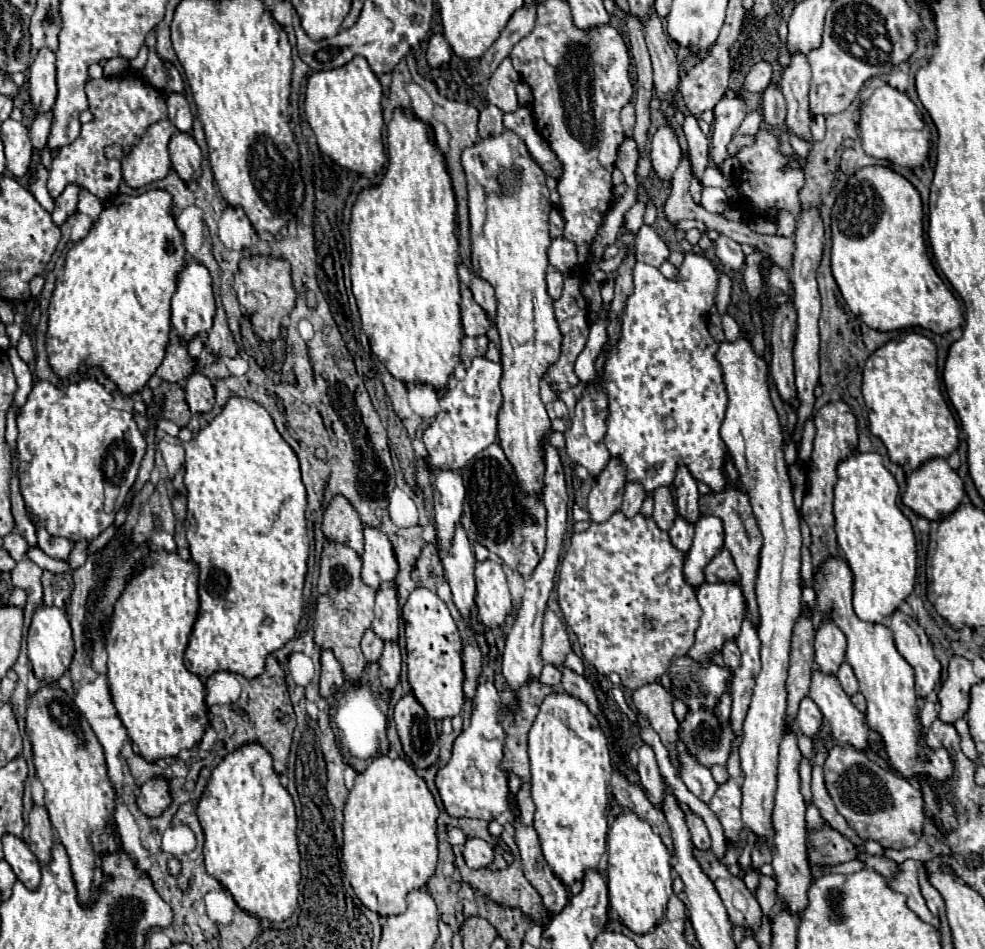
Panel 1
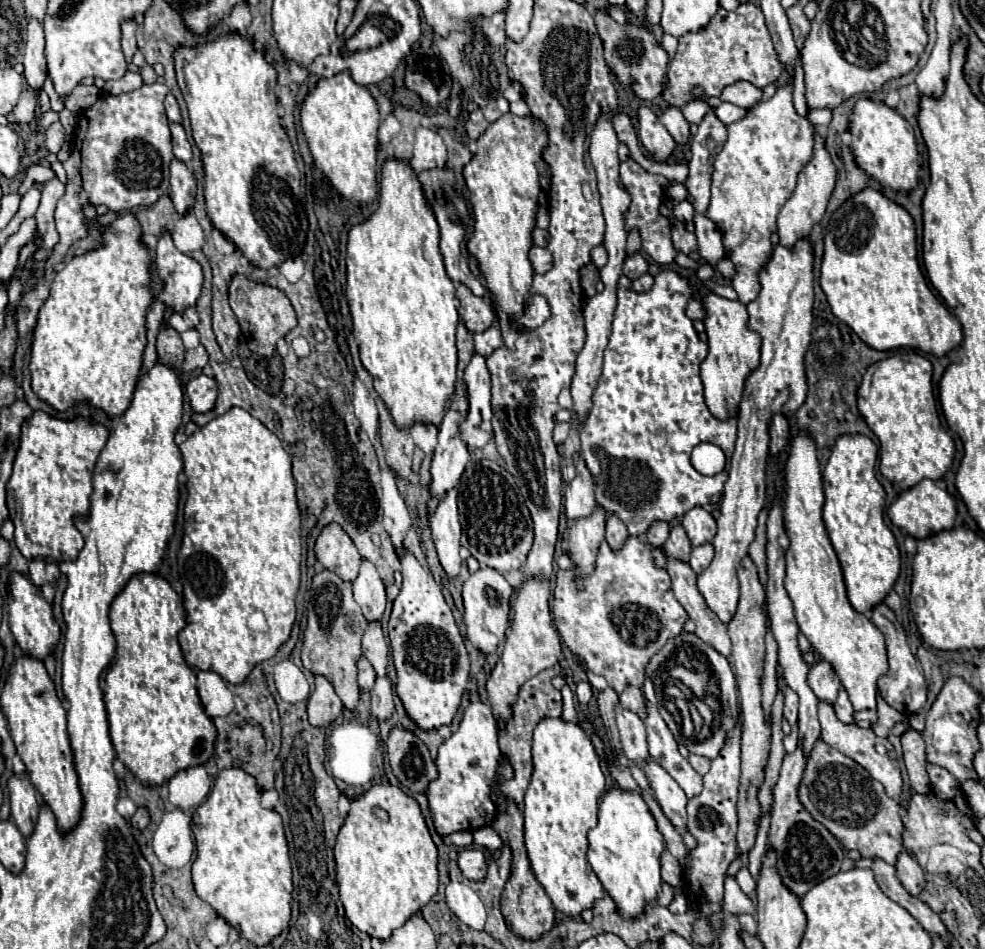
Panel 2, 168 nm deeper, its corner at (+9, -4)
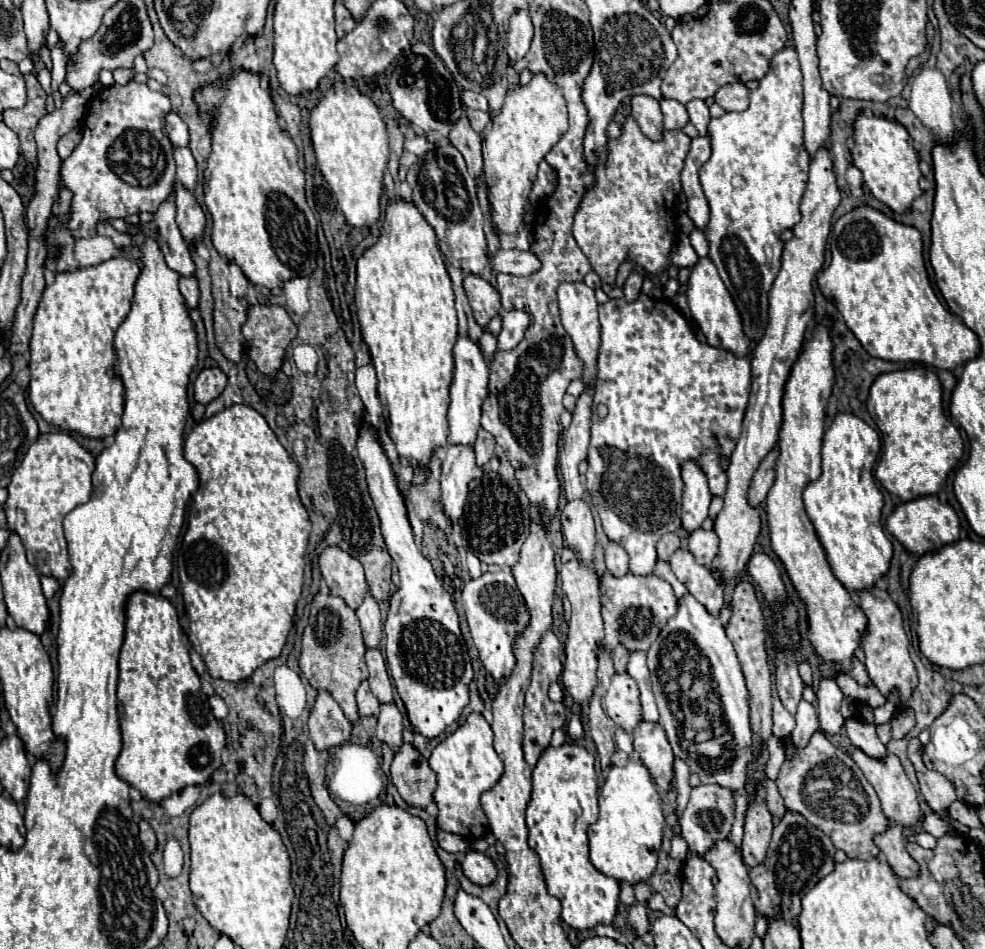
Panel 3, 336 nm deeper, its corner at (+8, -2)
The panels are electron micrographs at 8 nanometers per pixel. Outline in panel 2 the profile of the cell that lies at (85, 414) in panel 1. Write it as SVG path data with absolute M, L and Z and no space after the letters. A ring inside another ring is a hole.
M37 409L29 419L23 421L13 473L7 483L7 507L9 507L9 519L15 525L15 545L25 559L53 557L59 561L73 561L77 553L83 549L85 541L79 529L75 527L75 521L77 517L87 515L89 511L95 463L107 439L109 439L109 429L103 423L97 423L89 417L57 419Z

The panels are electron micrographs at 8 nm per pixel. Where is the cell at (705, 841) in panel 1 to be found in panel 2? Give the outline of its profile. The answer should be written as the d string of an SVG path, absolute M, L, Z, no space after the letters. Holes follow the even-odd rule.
M649 761L649 765L645 767L645 775L651 781L657 803L661 805L663 813L669 817L673 827L677 831L687 831L687 811L685 811L687 797L683 789L677 785L677 781L655 761Z

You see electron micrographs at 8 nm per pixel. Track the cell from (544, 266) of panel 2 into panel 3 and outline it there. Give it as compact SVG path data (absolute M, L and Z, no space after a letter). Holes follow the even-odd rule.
M498 249L492 255L490 263L496 273L510 273L510 275L530 275L530 271L538 267L538 259L534 259L530 251L518 251L518 249Z

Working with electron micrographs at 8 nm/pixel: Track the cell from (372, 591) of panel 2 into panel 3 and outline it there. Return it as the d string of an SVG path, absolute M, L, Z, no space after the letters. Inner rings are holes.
M370 593L366 595L362 607L358 607L356 615L358 615L360 627L364 633L364 645L370 649L378 649L380 639L382 639L382 617L380 617L378 603L374 603L374 599L370 599Z

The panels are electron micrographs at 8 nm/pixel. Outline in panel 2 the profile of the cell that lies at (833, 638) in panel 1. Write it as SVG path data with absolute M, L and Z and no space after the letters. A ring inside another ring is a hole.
M825 659L815 661L815 665L809 669L807 683L819 699L825 699L829 703L833 703L837 699L837 691L841 687L837 673L833 671L831 663L825 661Z

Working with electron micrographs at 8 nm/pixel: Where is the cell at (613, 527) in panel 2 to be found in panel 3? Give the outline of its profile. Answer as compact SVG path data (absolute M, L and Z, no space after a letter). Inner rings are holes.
M608 543L606 547L606 571L614 577L622 577L628 573L626 551L622 551L622 547L614 547L614 543Z

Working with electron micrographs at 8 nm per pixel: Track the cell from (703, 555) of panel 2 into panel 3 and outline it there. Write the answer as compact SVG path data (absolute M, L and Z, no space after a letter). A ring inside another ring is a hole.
M696 529L690 533L690 539L688 539L688 549L690 553L694 555L694 559L704 565L704 567L710 567L712 559L718 555L718 535L710 529L710 531L704 531L704 529Z

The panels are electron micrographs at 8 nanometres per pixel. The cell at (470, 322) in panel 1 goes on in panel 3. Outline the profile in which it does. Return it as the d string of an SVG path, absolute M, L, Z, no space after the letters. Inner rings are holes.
M466 275L464 277L464 289L470 301L470 307L474 311L474 319L480 327L486 327L488 321L502 311L500 295L496 287L492 287L484 277L480 275Z

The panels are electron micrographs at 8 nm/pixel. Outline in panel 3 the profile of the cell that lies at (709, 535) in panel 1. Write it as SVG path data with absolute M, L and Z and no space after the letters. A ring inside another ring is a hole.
M696 461L682 463L682 481L684 481L684 497L682 497L682 525L688 533L698 529L708 517L708 505L712 493L708 489L708 479L702 467Z

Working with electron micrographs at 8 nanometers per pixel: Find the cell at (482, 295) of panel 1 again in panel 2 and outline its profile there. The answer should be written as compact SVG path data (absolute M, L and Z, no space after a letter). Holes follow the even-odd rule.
M449 169L421 171L421 173L419 173L419 181L423 183L427 201L429 201L431 209L435 211L435 217L437 217L437 223L439 223L439 229L441 229L441 255L443 255L443 259L445 259L445 269L447 269L449 279L467 285L473 295L483 297L483 295L487 293L487 289L485 289L485 287L479 283L479 279L471 273L469 263L467 263L467 259L463 257L463 251L461 251L461 241L463 241L463 235L465 235L465 227L469 225L471 213L469 213L467 203L465 203L465 201L457 195L457 191L455 191L455 177L453 177L453 173L451 173Z

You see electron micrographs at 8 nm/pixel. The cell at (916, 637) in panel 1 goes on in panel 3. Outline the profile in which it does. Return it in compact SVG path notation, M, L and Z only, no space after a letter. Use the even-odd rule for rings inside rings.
M876 585L870 589L860 589L856 595L860 599L860 609L868 621L866 631L862 633L862 651L866 655L866 671L872 683L878 687L878 691L884 697L888 697L892 689L898 689L904 701L910 697L912 689L918 685L918 675L908 653L908 637L902 627L902 613L898 605L892 601L892 597L888 595L888 591Z

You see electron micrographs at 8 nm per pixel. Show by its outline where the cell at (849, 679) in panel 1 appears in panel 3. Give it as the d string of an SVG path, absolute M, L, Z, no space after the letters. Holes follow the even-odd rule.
M848 717L844 723L844 731L848 735L848 739L852 741L852 745L860 751L864 751L868 757L884 761L886 759L886 745L880 743L874 725L872 723L864 723L856 717Z

